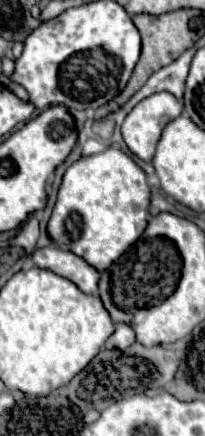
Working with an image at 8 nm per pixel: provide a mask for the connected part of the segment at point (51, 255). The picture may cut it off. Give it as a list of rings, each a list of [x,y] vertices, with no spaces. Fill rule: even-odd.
[[[55,245],[43,247],[43,249],[35,249],[35,253],[31,255],[35,267],[41,269],[49,269],[69,281],[73,281],[83,293],[97,293],[97,283],[99,283],[99,273],[89,267],[81,257],[73,255],[71,251],[63,251]]]

